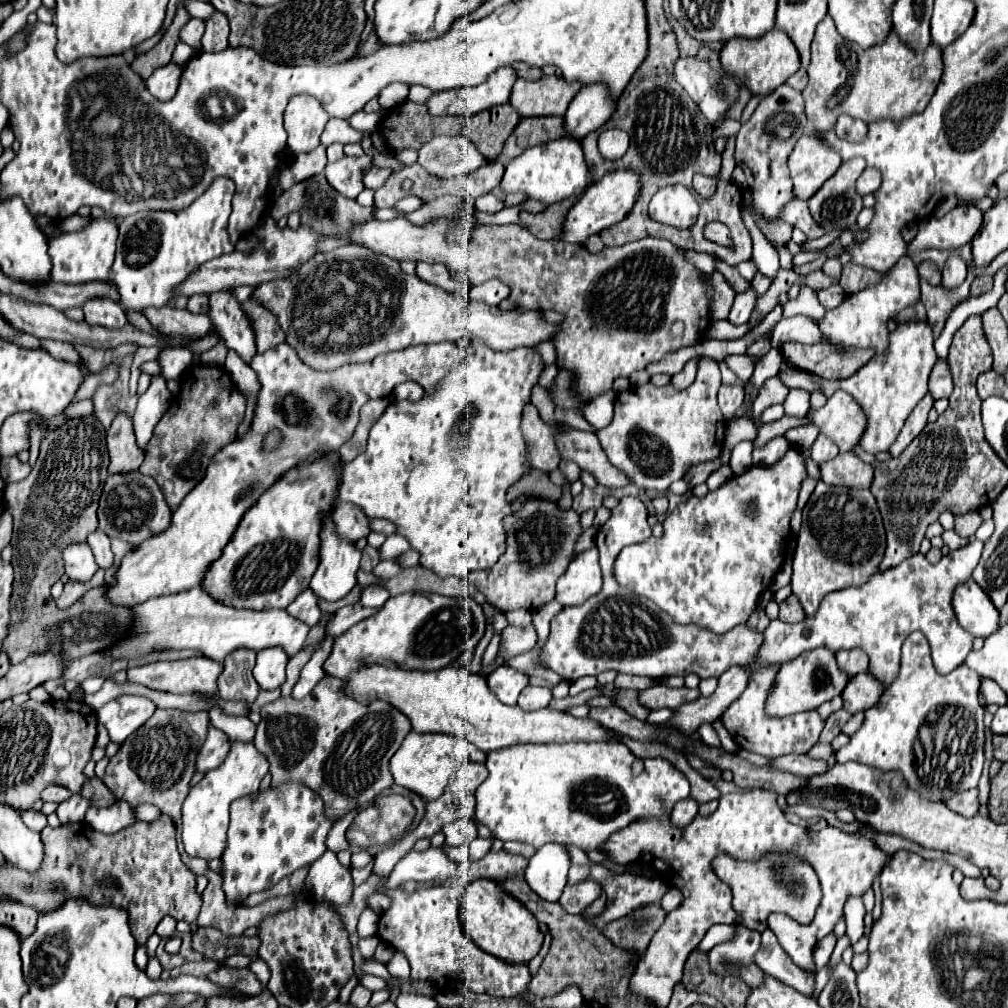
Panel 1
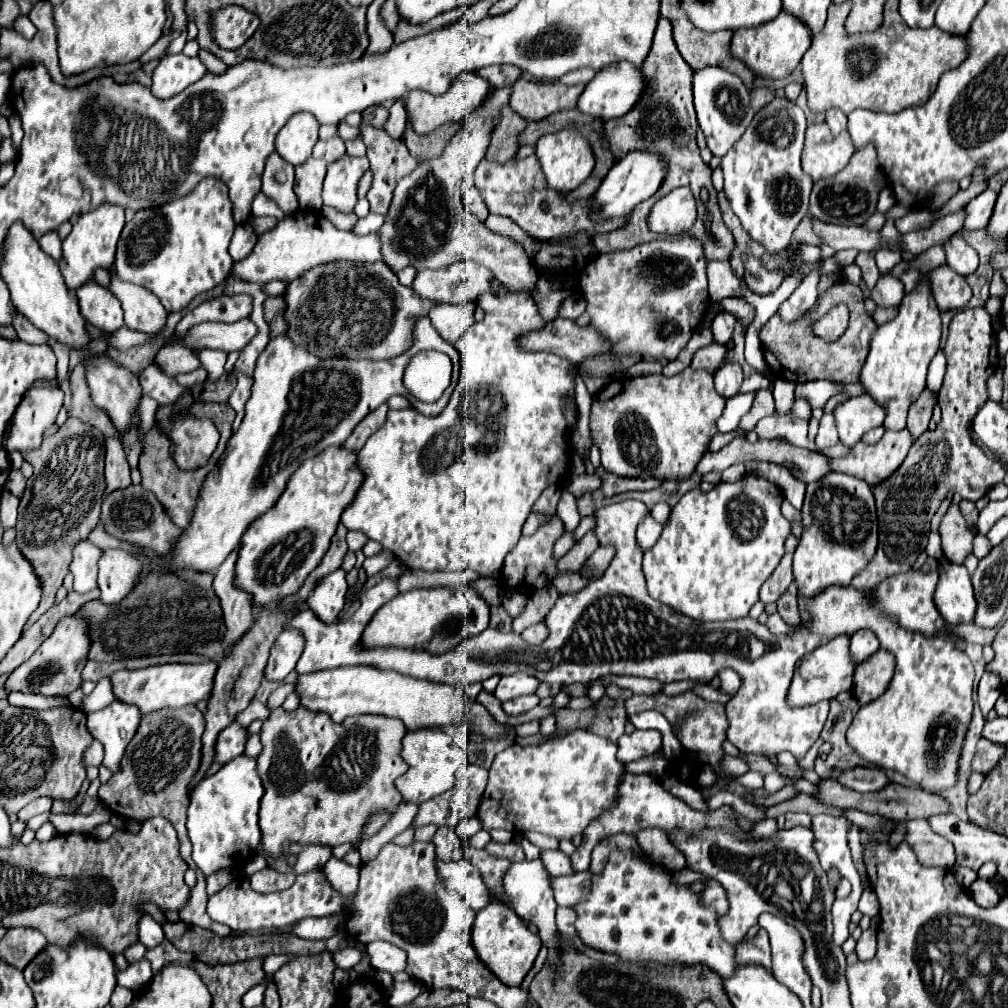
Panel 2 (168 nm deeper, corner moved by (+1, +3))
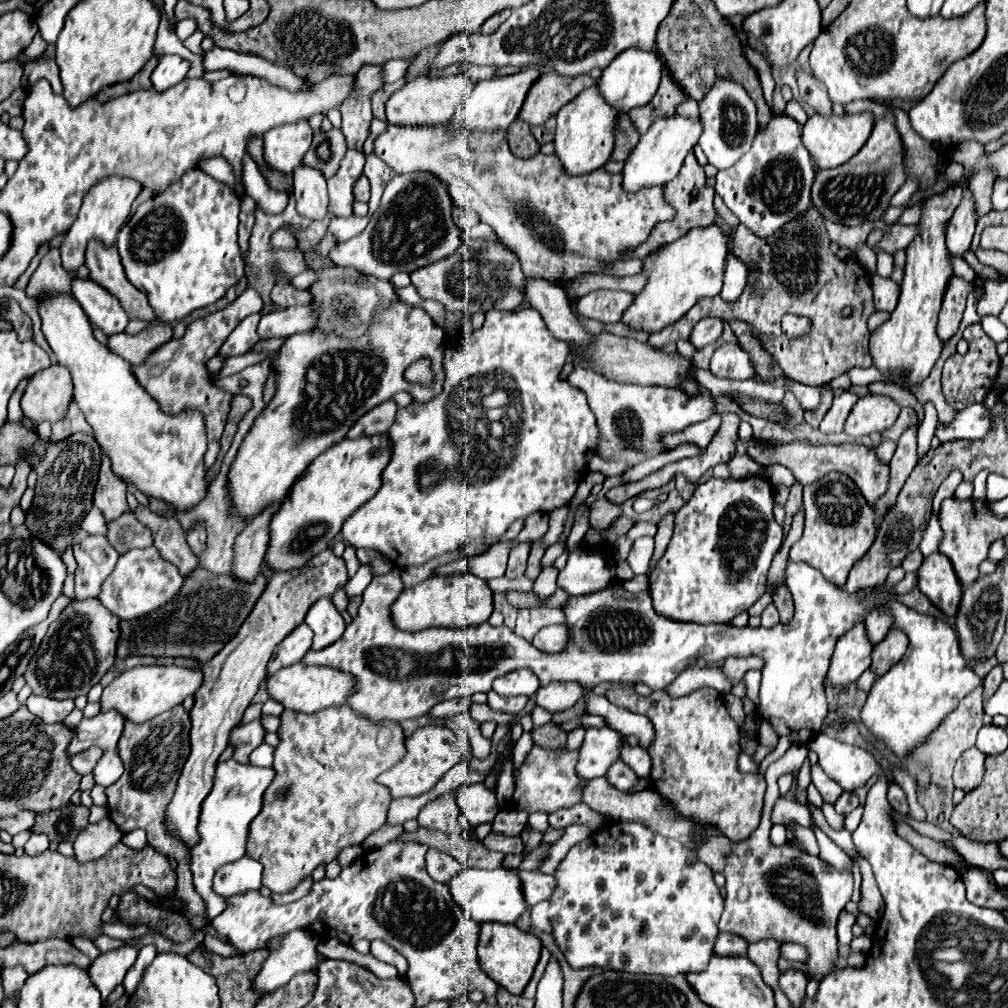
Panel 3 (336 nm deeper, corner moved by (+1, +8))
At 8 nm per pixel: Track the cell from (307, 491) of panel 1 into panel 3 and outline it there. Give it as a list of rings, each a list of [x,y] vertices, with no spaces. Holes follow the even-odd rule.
[[[370,435],[344,439],[316,457],[304,475],[294,483],[282,507],[270,521],[270,545],[266,561],[274,571],[304,567],[310,557],[328,547],[340,533],[344,521],[364,503],[368,503],[382,485],[382,471],[392,459],[392,441],[388,435]]]

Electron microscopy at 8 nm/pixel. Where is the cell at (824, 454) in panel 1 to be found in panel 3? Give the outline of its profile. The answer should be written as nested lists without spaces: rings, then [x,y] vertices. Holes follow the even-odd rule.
[[[844,391],[840,397],[836,397],[830,411],[826,413],[826,417],[820,423],[820,431],[822,433],[840,433],[846,417],[848,417],[850,409],[856,405],[856,401],[858,401],[858,395],[854,395],[850,391]]]

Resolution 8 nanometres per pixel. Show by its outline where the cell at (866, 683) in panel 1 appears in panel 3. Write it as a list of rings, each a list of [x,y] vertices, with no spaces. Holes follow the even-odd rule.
[[[892,629],[876,647],[872,653],[872,665],[870,669],[880,677],[884,675],[890,667],[894,667],[902,655],[906,653],[908,647],[908,637],[900,629]]]

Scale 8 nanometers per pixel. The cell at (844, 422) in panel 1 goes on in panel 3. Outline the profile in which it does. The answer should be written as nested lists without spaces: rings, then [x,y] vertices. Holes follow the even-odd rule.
[[[866,395],[860,397],[854,409],[850,411],[844,433],[850,437],[870,435],[872,431],[886,431],[894,425],[900,415],[900,405],[896,405],[890,397],[884,395]]]

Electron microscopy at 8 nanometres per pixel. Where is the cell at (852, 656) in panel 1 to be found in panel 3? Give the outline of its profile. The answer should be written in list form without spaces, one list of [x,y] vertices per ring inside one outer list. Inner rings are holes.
[[[872,611],[864,623],[866,623],[866,631],[868,631],[870,641],[880,643],[892,627],[892,615],[886,611]]]

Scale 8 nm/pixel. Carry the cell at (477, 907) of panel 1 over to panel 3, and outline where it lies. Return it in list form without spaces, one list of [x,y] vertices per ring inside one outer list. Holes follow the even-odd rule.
[[[484,923],[480,931],[480,943],[478,943],[478,957],[480,967],[506,991],[512,995],[522,995],[524,987],[532,979],[534,967],[540,959],[540,939],[532,933],[520,931],[516,925],[502,925],[502,923]]]

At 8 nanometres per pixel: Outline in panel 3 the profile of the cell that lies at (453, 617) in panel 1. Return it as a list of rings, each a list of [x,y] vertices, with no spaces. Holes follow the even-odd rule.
[[[472,573],[434,575],[412,589],[404,589],[392,605],[394,625],[402,631],[420,631],[430,627],[468,627],[488,621],[492,615],[492,591],[488,583]]]

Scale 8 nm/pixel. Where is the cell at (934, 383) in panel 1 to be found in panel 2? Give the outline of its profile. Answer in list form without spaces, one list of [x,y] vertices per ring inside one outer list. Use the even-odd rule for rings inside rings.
[[[926,388],[918,396],[918,400],[912,402],[912,406],[908,410],[908,428],[910,428],[910,432],[912,432],[914,438],[918,438],[928,428],[928,422],[932,418],[934,404],[936,402],[932,400],[932,392],[928,392]]]

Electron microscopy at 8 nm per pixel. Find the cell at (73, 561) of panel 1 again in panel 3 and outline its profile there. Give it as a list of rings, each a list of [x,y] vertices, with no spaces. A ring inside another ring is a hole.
[[[88,535],[74,545],[76,569],[76,599],[90,599],[100,595],[104,579],[114,571],[118,553],[102,535]]]

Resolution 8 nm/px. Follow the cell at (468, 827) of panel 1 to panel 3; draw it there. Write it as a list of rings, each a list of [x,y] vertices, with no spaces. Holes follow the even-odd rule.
[[[428,849],[428,853],[426,853],[426,871],[428,871],[428,875],[430,875],[432,879],[436,879],[438,883],[448,885],[448,881],[450,881],[454,875],[458,875],[458,871],[462,871],[462,869],[464,869],[464,867],[462,867],[456,859],[448,857],[446,853],[436,851],[436,849]]]

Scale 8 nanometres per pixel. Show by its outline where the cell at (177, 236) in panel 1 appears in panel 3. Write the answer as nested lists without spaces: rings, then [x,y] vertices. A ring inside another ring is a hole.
[[[190,169],[164,193],[144,201],[120,229],[116,247],[120,251],[124,273],[134,287],[146,293],[158,321],[174,323],[200,307],[216,303],[244,277],[244,261],[238,247],[238,211],[240,197],[234,191],[200,169]]]

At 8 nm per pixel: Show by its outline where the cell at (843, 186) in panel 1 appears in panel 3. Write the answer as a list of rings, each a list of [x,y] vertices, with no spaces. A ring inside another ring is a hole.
[[[886,113],[876,121],[868,143],[848,163],[820,171],[812,185],[812,203],[824,215],[824,219],[840,225],[862,225],[868,221],[882,221],[884,211],[890,207],[890,199],[906,183],[904,143],[896,129],[896,119]]]

